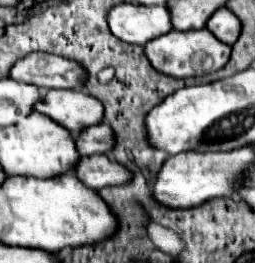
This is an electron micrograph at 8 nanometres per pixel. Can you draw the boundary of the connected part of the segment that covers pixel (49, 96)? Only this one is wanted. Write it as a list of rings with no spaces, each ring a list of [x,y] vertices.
[[[47,90],[33,108],[69,132],[79,132],[103,120],[103,106],[99,100],[81,90]]]

